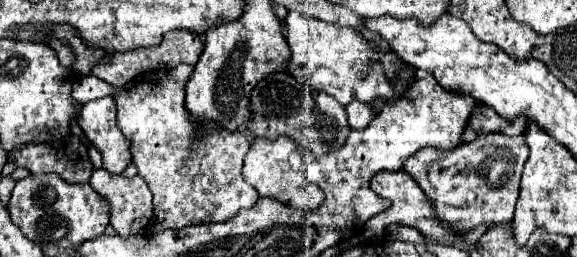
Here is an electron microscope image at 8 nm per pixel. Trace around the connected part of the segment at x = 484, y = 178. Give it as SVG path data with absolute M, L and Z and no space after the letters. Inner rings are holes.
M493 132L481 134L477 140L453 150L421 148L405 160L403 170L419 184L425 196L429 196L433 208L437 210L435 216L443 222L443 226L467 232L481 224L513 220L515 202L519 198L519 178L527 158L529 146L523 134L507 136Z

